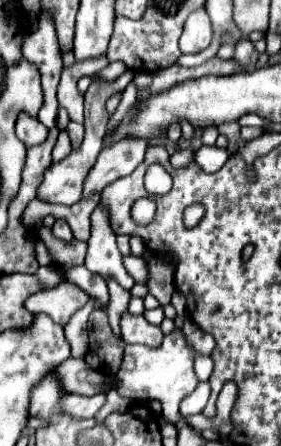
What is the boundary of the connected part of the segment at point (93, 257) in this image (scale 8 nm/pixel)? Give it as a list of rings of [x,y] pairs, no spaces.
[[[101,205],[91,215],[91,239],[89,239],[85,267],[93,273],[99,273],[105,281],[115,279],[127,291],[135,283],[123,265],[123,257],[117,247],[116,235],[113,235],[109,227],[107,211]]]

